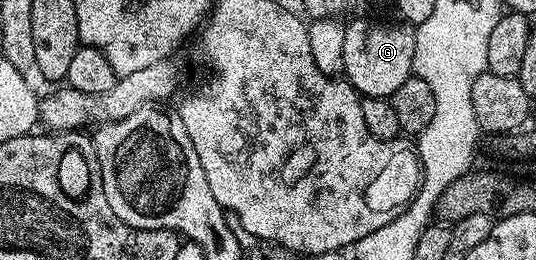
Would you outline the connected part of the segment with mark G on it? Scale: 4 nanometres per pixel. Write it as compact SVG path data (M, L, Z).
M353 20L345 24L343 73L352 91L361 96L392 98L395 90L413 75L416 31L404 22L380 24L377 20Z

